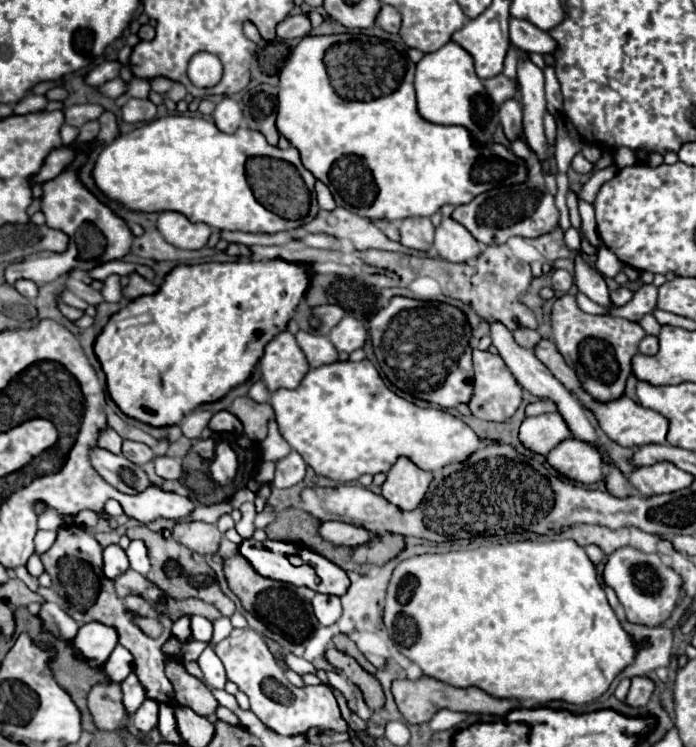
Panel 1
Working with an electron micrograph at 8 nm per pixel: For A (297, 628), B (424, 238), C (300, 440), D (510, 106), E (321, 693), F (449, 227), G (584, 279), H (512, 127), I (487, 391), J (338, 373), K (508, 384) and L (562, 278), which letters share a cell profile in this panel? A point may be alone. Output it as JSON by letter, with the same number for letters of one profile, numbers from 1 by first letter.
{"A":1,"B":2,"C":3,"D":4,"E":5,"F":6,"G":7,"H":4,"I":8,"J":3,"K":8,"L":9}

